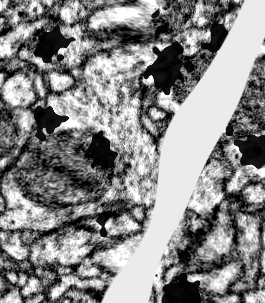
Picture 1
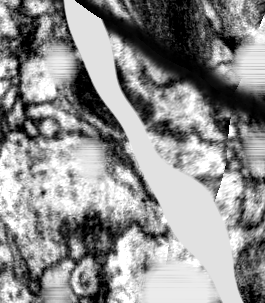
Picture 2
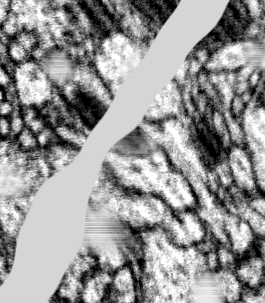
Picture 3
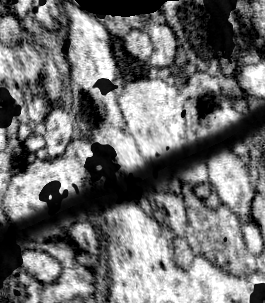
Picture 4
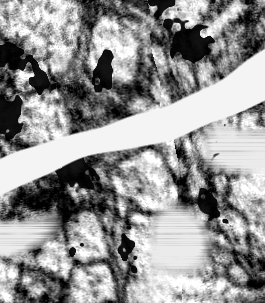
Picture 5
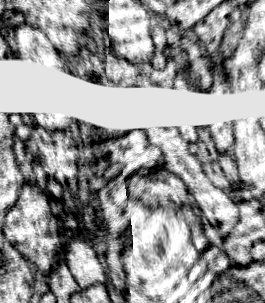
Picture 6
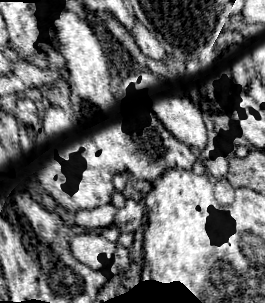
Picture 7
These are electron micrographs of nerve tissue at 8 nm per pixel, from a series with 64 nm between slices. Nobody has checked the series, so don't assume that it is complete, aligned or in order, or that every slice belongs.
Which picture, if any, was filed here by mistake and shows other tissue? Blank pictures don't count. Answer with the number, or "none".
1

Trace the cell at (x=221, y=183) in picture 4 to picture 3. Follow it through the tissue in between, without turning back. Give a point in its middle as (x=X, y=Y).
(x=238, y=158)

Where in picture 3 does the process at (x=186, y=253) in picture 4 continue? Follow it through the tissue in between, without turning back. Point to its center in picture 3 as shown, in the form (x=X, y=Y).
(x=230, y=288)

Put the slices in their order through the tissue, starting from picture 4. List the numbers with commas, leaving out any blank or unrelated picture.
4, 7, 2, 3, 6, 5

